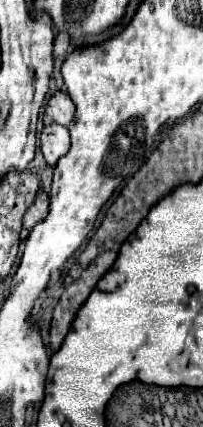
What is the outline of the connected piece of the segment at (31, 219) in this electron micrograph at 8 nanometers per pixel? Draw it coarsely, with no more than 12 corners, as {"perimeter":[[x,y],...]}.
{"perimeter":[[39,189],[23,217],[23,227],[33,229],[49,213],[49,195]]}

